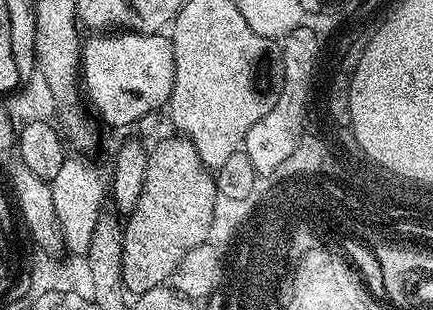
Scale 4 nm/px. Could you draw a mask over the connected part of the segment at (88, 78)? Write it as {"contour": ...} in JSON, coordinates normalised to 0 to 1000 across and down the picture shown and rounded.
{"contour":[[[270,97],[259,110],[215,110],[194,132],[187,161],[187,210],[182,258],[192,274],[192,310],[206,319],[206,335],[233,371],[236,403],[254,400],[261,413],[289,413],[314,403],[330,368],[379,352],[390,329],[404,252],[404,187],[400,184],[400,135],[388,113],[335,113],[330,106]]]}

